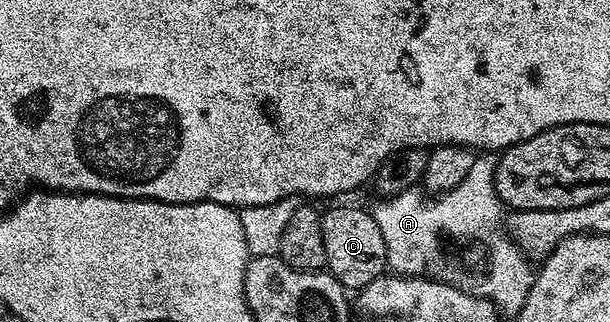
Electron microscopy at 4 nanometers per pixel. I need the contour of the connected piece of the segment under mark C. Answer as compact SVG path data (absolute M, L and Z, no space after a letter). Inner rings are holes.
M333 208L322 215L323 250L327 250L325 259L328 271L344 286L346 290L360 290L367 287L375 278L386 275L387 272L387 246L383 242L383 230L375 222L372 211L361 208Z

